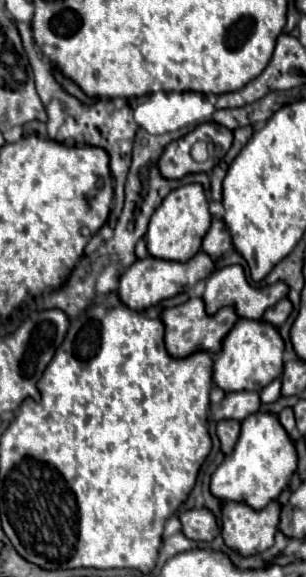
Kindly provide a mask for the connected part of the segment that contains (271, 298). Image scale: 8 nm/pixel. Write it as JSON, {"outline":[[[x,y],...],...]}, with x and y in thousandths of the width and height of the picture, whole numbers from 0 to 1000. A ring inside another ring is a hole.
{"outline":[[[755,459],[755,463],[729,463],[716,470],[696,470],[683,477],[683,484],[670,487],[670,508],[663,508],[663,522],[670,522],[670,536],[683,546],[703,546],[716,536],[729,532],[761,532],[775,549],[788,553],[853,553],[853,546],[866,542],[866,536],[879,536],[886,529],[899,529],[905,522],[918,522],[938,511],[938,494],[931,490],[899,490],[859,501],[833,501],[807,490],[801,473],[781,459]]]}

